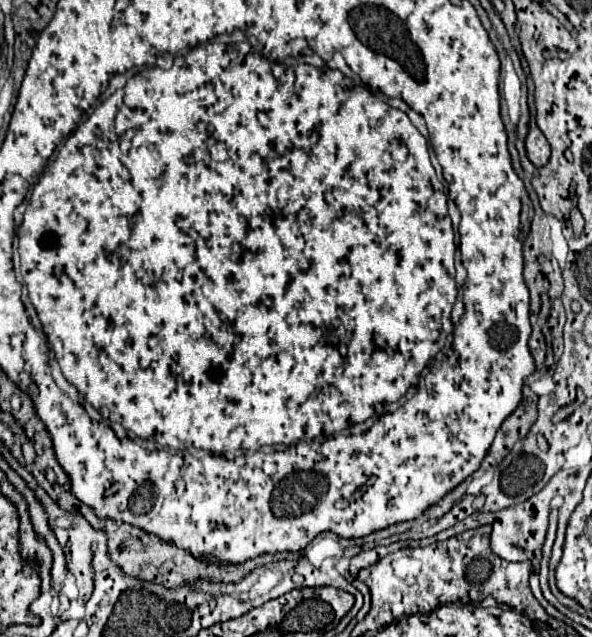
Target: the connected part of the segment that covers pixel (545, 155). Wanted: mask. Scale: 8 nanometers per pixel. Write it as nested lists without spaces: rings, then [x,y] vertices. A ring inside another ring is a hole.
[[[534,121],[530,125],[530,133],[526,137],[526,151],[528,151],[528,159],[536,167],[544,167],[550,159],[550,145]]]

